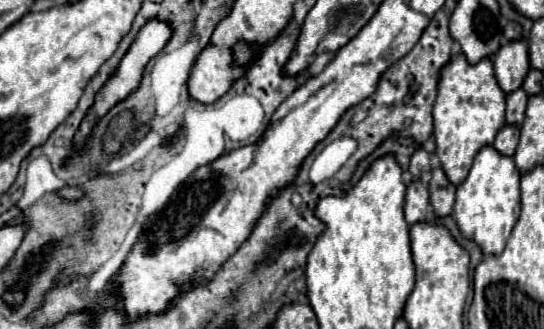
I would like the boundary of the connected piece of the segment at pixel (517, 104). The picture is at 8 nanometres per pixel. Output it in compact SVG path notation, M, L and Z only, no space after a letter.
M517 88L507 94L507 122L521 126L523 116L525 116L525 106L527 106L527 92L523 88Z

